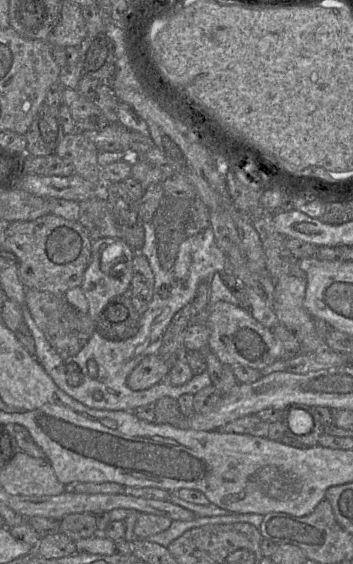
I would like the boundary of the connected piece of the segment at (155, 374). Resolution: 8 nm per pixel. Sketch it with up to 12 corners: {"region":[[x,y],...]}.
{"region":[[149,355],[127,379],[133,391],[168,379],[170,368],[159,355]]}

